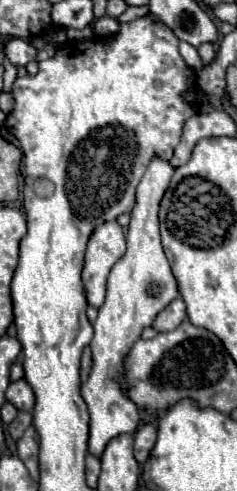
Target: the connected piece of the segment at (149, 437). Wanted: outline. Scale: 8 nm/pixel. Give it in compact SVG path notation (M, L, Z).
M144 425L142 429L136 431L136 441L134 441L134 457L138 463L144 463L156 443L156 427L154 425Z

